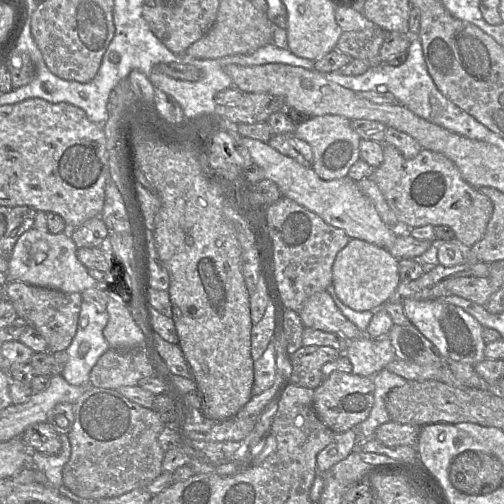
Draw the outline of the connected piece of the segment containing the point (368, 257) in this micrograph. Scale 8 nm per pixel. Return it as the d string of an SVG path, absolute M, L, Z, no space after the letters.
M350 239L332 266L332 285L337 297L355 311L376 311L394 294L400 284L399 261L387 249L359 239Z

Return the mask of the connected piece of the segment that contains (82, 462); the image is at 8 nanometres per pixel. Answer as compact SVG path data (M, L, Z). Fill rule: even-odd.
M88 386L87 390L74 402L73 406L74 424L68 434L71 445L71 455L62 472L63 485L72 493L86 499L118 497L136 488L147 487L148 484L163 472L162 460L165 452L159 445L158 436L166 424L160 419L159 415L154 410L142 407L128 400L115 389L96 388L93 386Z

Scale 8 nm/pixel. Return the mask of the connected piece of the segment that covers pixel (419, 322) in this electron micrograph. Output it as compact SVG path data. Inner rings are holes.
M406 299L402 303L410 322L437 348L443 358L475 366L485 358L486 343L481 324L462 308L441 300L417 301Z

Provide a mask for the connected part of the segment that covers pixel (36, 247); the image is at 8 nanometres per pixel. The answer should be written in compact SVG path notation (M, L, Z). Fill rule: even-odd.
M34 227L24 232L14 245L8 259L8 282L19 281L33 286L62 291L65 293L82 293L86 289L108 287L93 279L87 268L78 260L77 247L69 231L51 234Z

